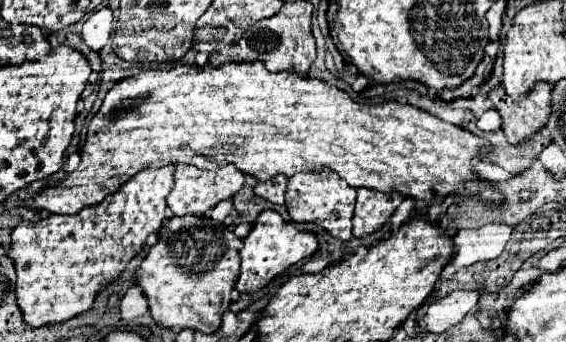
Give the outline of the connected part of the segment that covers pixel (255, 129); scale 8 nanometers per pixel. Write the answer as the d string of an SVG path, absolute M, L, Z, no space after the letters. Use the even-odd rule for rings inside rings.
M232 61L220 67L172 63L162 69L140 71L138 75L114 83L114 87L106 93L100 111L88 125L80 165L56 185L26 199L24 207L48 213L78 213L82 207L98 205L106 195L116 193L116 189L134 173L168 163L190 163L198 169L218 169L234 163L240 171L256 177L258 181L268 181L278 173L292 177L300 171L318 171L328 167L352 187L370 187L384 193L398 191L406 197L424 199L428 203L446 195L480 193L484 201L498 203L502 197L488 181L478 179L472 169L472 159L478 157L482 149L490 151L490 143L484 137L472 135L470 131L446 123L414 105L402 105L398 101L360 105L352 101L346 91L332 87L322 79L302 77L294 71L272 73L262 61Z

